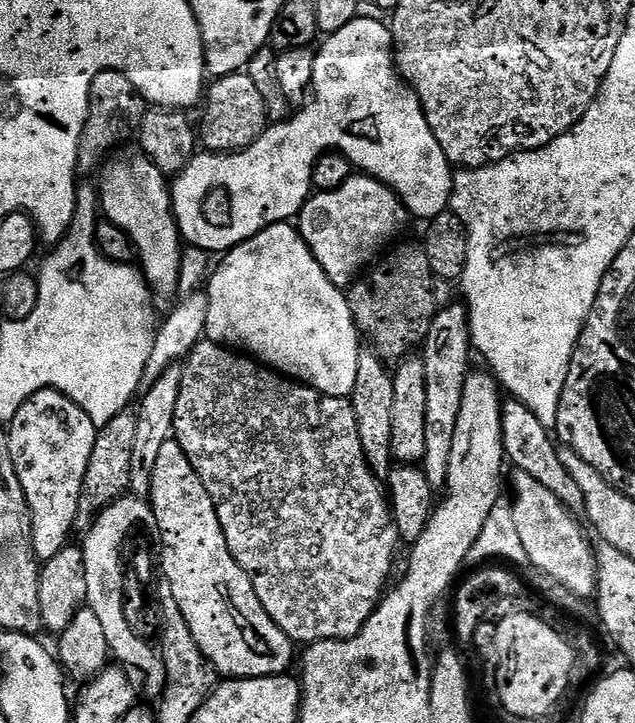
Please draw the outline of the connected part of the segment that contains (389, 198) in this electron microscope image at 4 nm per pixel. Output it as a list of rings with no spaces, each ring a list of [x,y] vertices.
[[[354,174],[345,184],[334,190],[309,195],[300,210],[298,231],[306,246],[314,254],[318,266],[322,266],[322,270],[330,278],[330,282],[334,282],[337,288],[344,290],[377,259],[376,251],[379,248],[387,249],[393,243],[391,240],[399,234],[400,227],[407,220],[410,220],[408,209],[387,184],[382,184],[367,174]]]

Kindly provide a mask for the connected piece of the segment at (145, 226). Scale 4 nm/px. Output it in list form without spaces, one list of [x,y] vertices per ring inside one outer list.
[[[133,150],[129,156],[113,155],[103,165],[98,179],[98,195],[100,208],[107,219],[114,221],[132,239],[135,259],[138,267],[144,273],[148,287],[157,297],[172,296],[180,288],[180,257],[182,255],[182,237],[180,227],[176,224],[176,215],[172,213],[172,194],[169,181],[148,161],[147,156]]]

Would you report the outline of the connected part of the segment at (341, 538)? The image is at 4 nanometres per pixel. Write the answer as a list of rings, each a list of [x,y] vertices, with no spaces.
[[[207,338],[194,345],[182,367],[184,373],[180,383],[176,417],[172,423],[174,438],[180,443],[198,478],[206,486],[216,507],[222,530],[226,534],[228,549],[232,551],[232,557],[238,562],[238,566],[242,566],[242,570],[250,578],[266,614],[274,618],[274,622],[292,641],[300,643],[301,640],[301,645],[304,646],[316,644],[320,640],[349,640],[351,636],[357,636],[382,599],[384,583],[392,572],[392,559],[396,556],[396,548],[392,544],[368,544],[379,532],[384,532],[387,528],[389,531],[390,504],[381,481],[369,468],[368,460],[364,457],[351,399],[343,396],[321,396],[315,388],[281,376],[259,360]]]

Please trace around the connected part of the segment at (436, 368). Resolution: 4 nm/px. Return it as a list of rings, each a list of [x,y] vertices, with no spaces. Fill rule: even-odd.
[[[463,303],[448,304],[437,311],[422,345],[424,381],[426,382],[426,454],[422,467],[430,486],[440,490],[447,485],[450,446],[454,446],[454,430],[458,426],[458,410],[462,406],[464,383],[470,371],[468,355],[473,355],[472,332],[468,329],[468,309]]]

